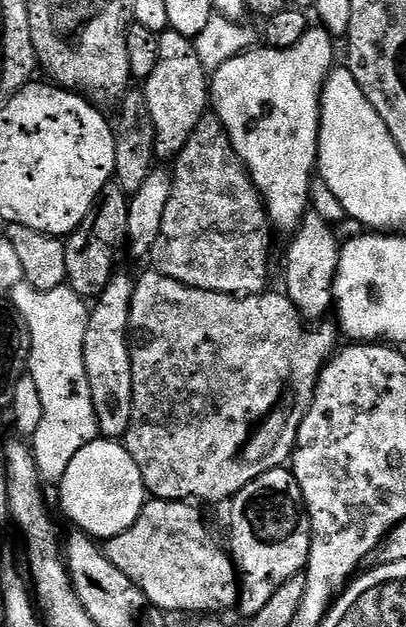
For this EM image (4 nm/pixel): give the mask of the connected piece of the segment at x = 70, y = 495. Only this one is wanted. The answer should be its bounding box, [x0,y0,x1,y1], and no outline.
[56,437,148,541]

